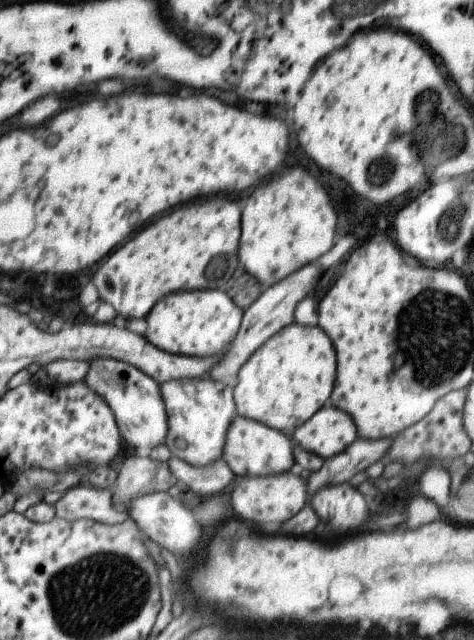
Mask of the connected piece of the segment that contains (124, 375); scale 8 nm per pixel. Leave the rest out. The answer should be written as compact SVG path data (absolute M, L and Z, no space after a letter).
M89 360L89 374L83 378L89 392L101 396L105 404L115 413L116 424L121 431L121 438L131 448L155 448L165 443L167 436L167 414L165 404L159 392L158 382L144 372L139 372L133 366L121 360Z

